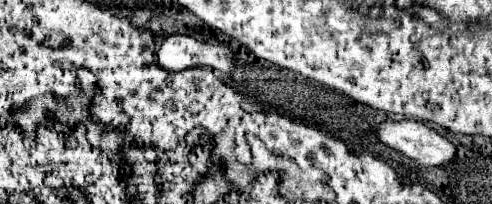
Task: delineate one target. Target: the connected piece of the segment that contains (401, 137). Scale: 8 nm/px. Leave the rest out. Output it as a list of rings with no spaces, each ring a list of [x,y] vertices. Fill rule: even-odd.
[[[417,120],[383,122],[377,126],[377,140],[421,166],[445,164],[455,154],[455,146],[447,138]]]

